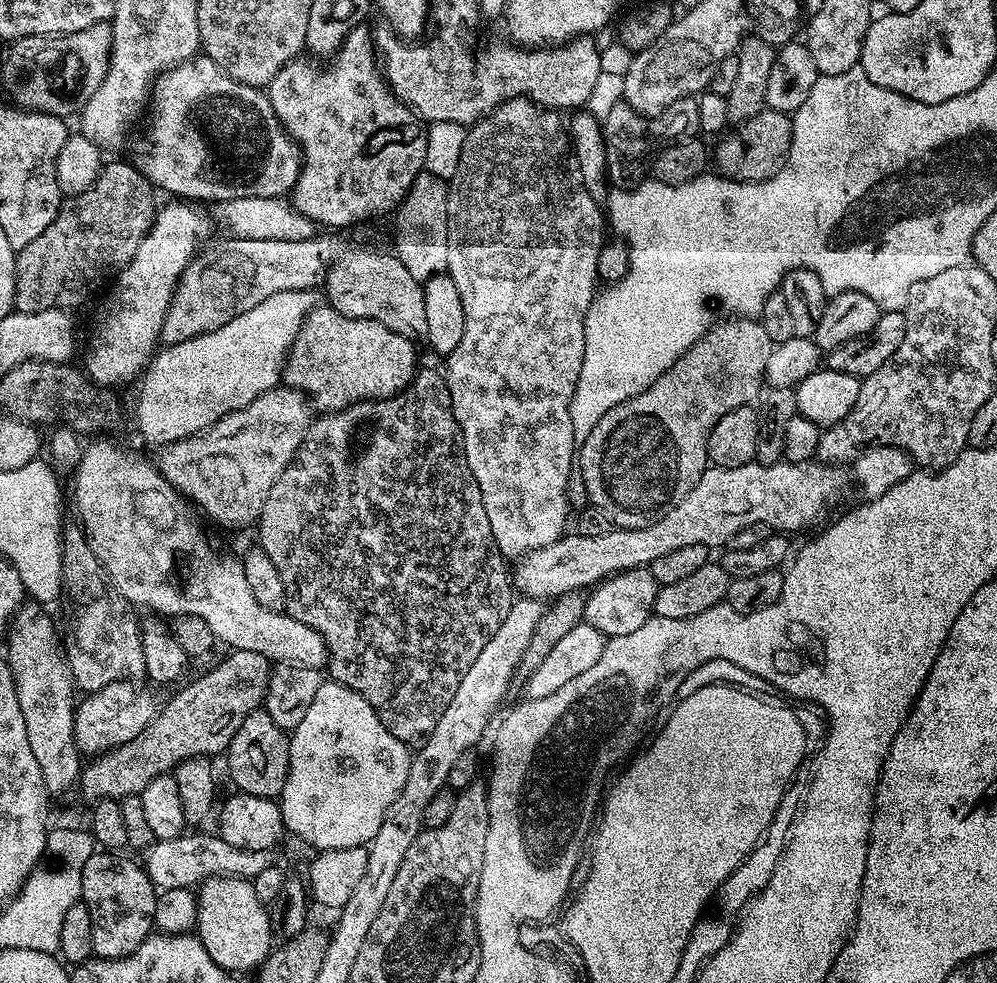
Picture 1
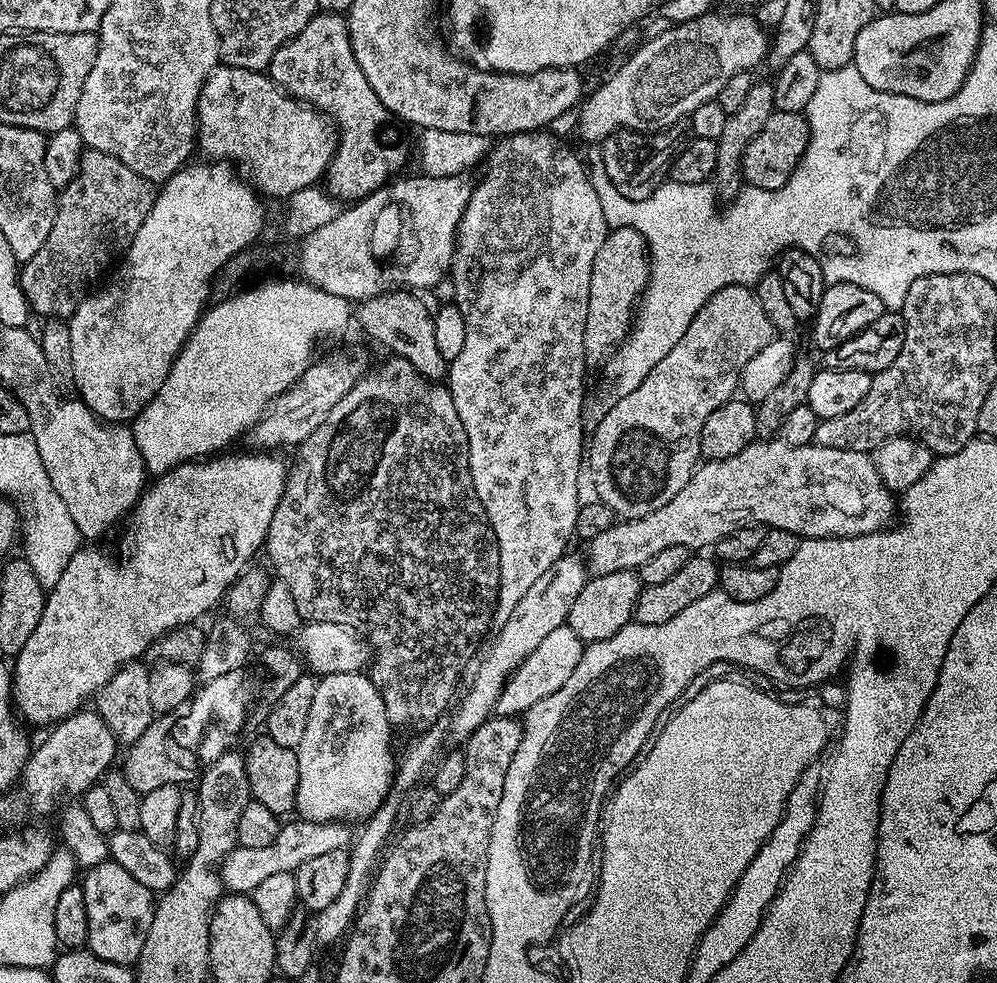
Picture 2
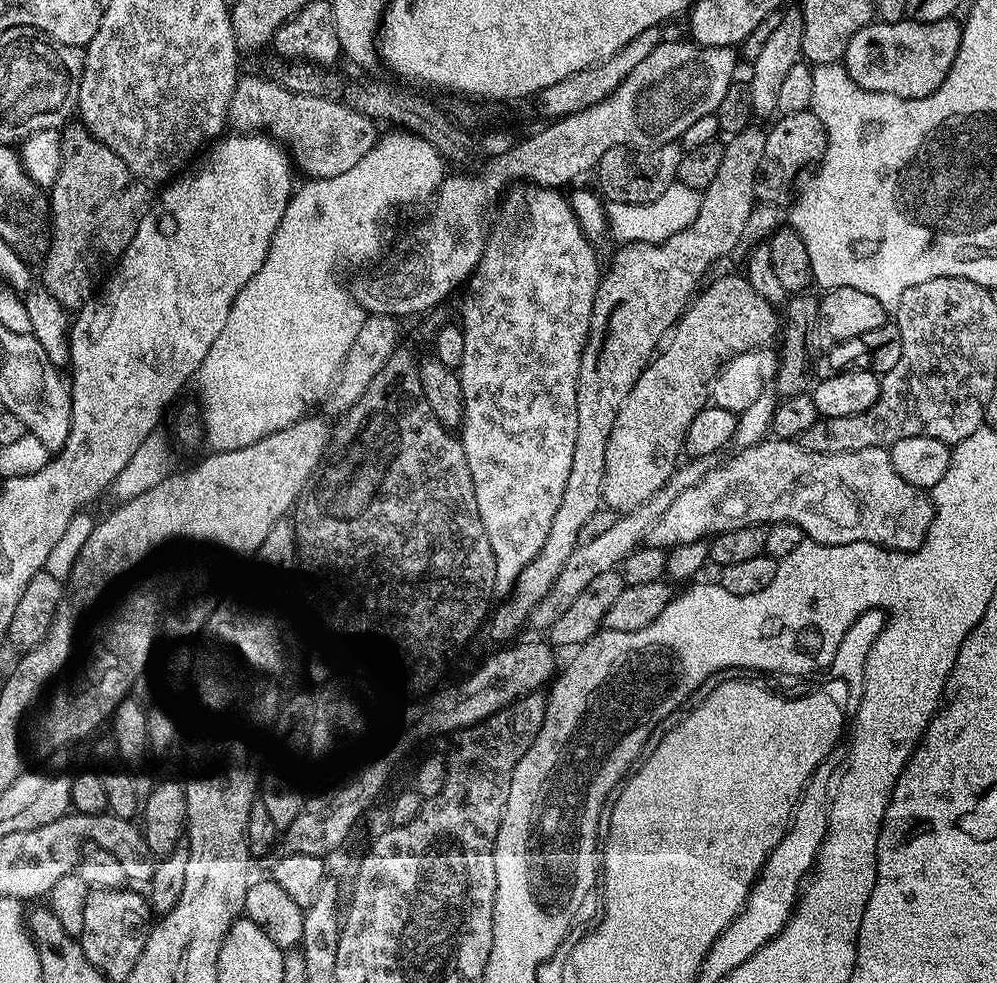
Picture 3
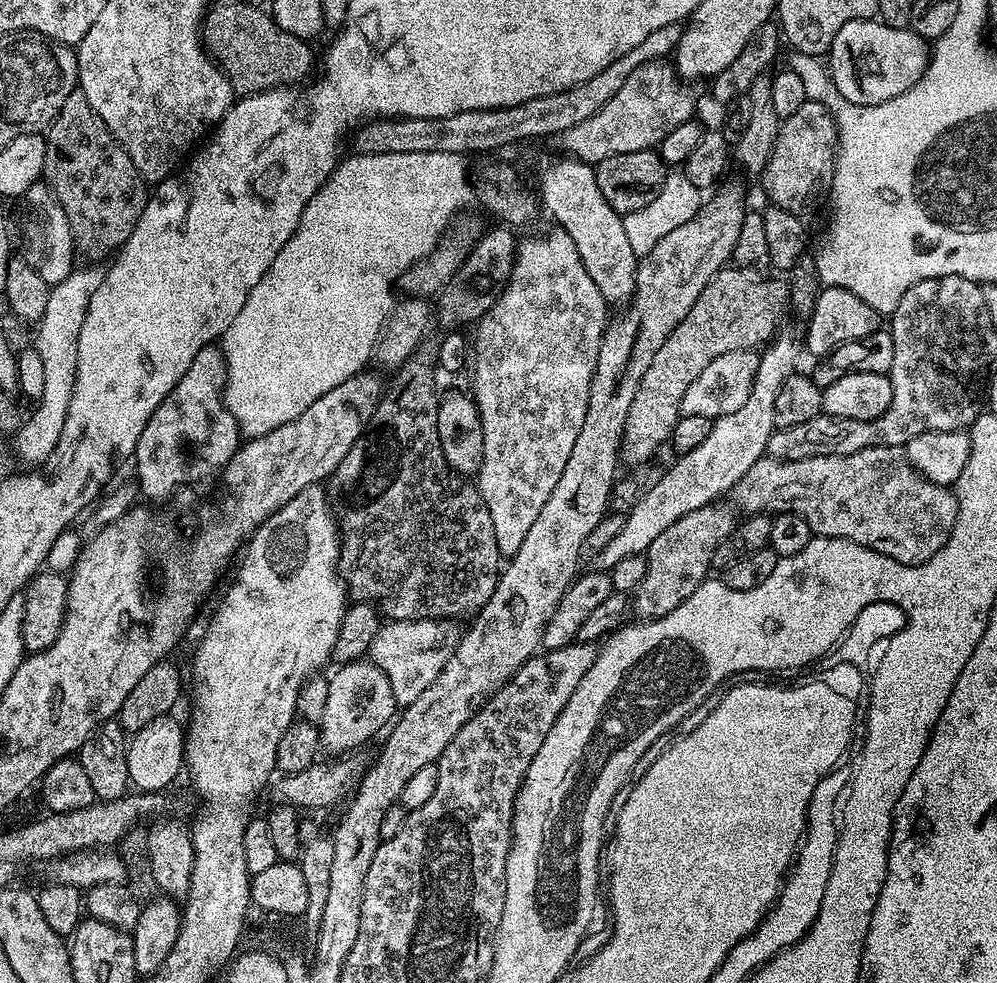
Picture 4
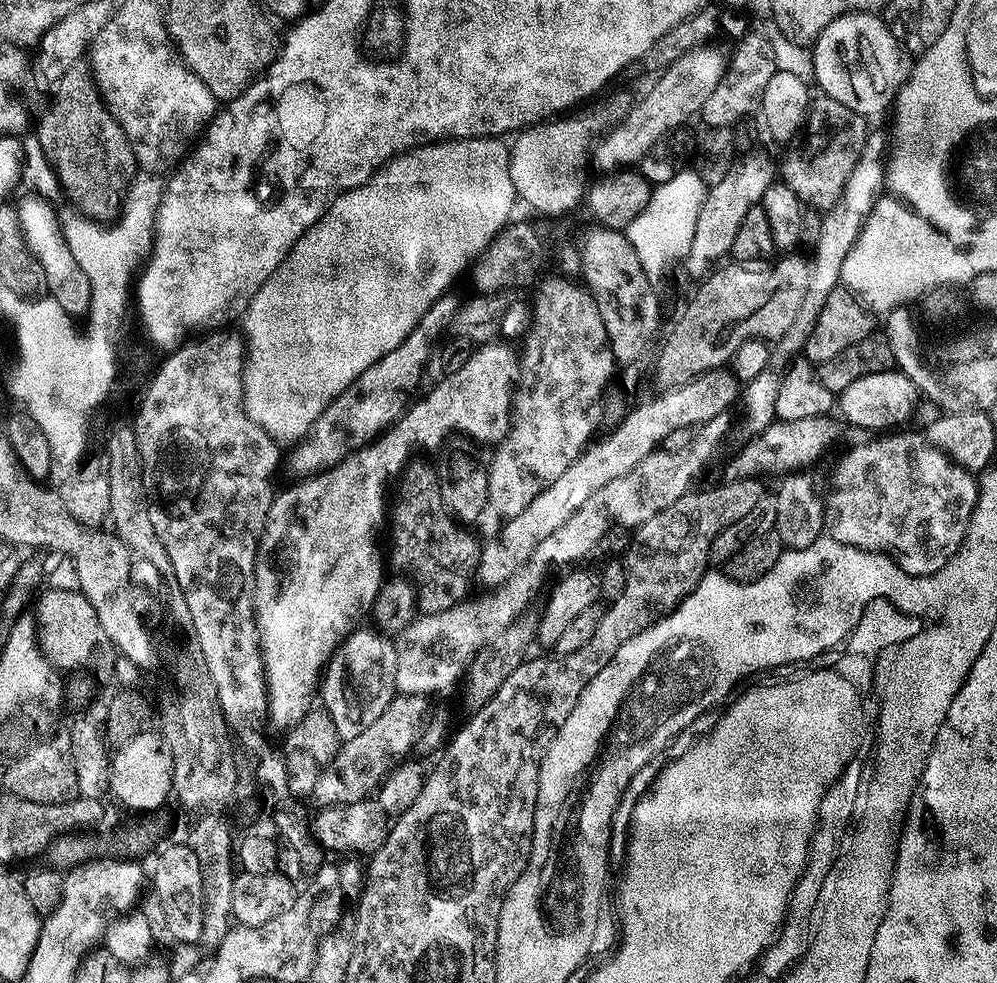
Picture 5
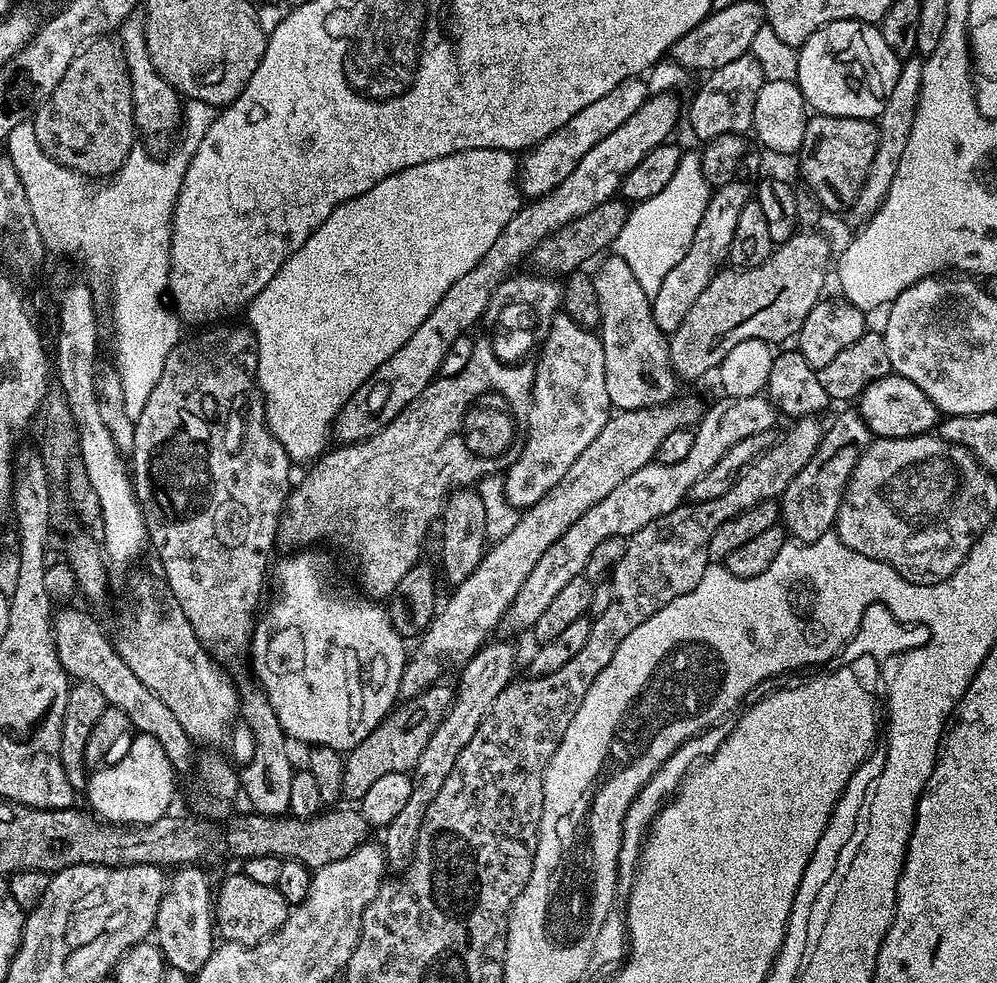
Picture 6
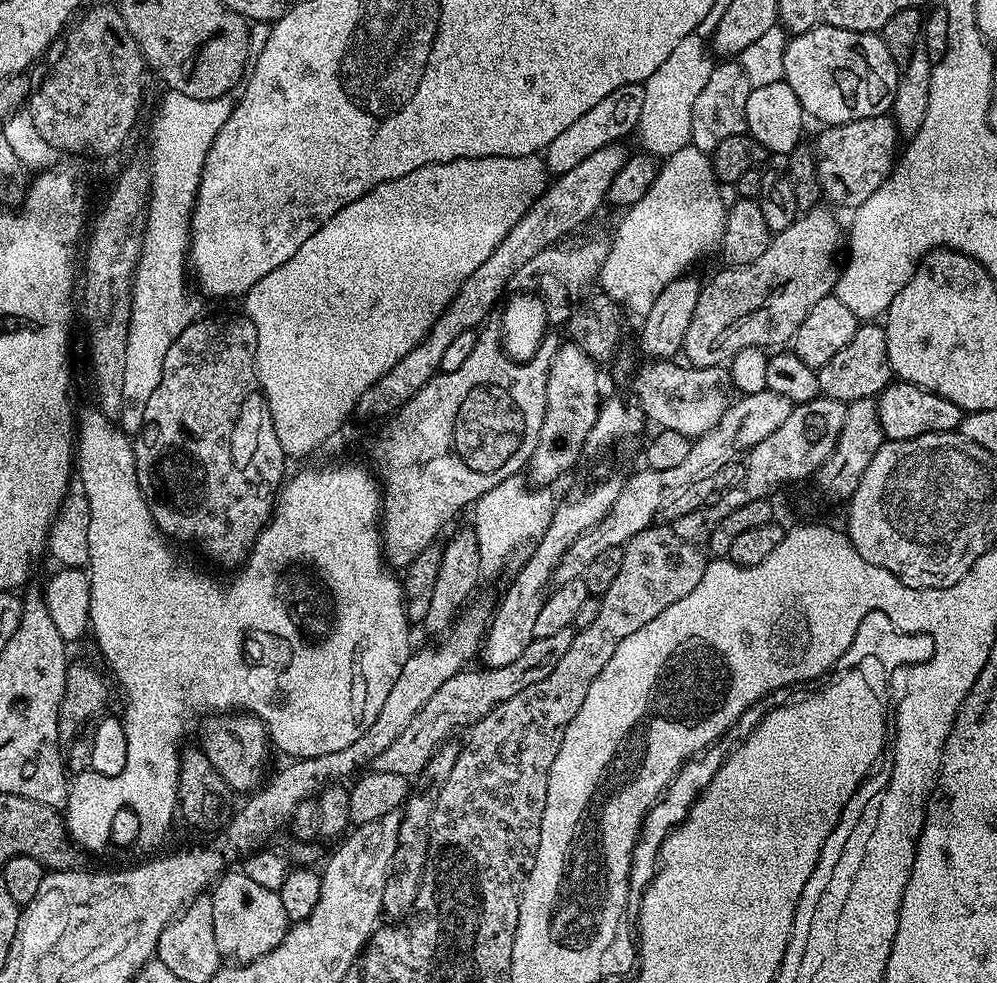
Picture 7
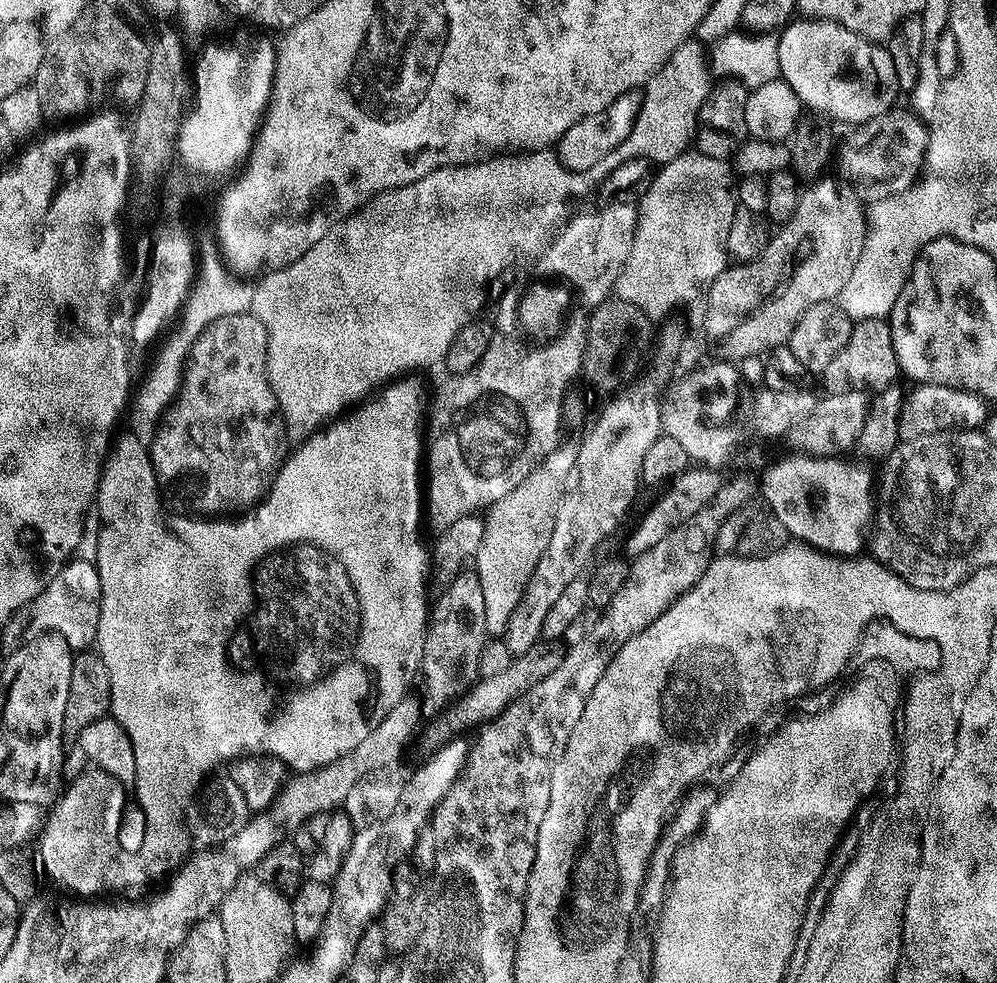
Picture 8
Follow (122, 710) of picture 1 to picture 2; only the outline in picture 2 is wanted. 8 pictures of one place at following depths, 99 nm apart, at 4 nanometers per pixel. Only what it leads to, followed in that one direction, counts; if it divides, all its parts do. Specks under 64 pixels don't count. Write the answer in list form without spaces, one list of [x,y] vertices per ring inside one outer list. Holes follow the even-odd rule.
[[[95,710],[78,711],[60,721],[49,732],[52,733],[37,748],[35,745],[31,749],[28,765],[18,781],[21,806],[36,816],[55,813],[63,792],[82,794],[97,783],[113,767],[112,759],[118,748],[116,736]]]

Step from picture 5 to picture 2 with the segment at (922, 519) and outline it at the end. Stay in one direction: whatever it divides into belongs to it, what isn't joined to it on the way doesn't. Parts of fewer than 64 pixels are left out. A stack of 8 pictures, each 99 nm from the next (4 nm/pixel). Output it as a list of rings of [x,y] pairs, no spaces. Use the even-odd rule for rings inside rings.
[[[760,438],[746,446],[742,454],[734,454],[734,458],[701,463],[692,473],[690,482],[686,482],[686,486],[682,486],[682,490],[674,494],[674,498],[670,498],[666,506],[658,506],[654,514],[637,520],[621,519],[616,522],[620,524],[612,524],[609,528],[602,529],[588,544],[586,567],[592,576],[614,574],[618,570],[639,570],[642,562],[654,558],[654,554],[667,550],[670,546],[708,550],[722,538],[726,538],[726,534],[751,524],[764,524],[769,529],[790,530],[790,534],[795,536],[817,540],[881,532],[889,527],[897,516],[897,497],[882,482],[869,453],[834,450],[830,446],[815,442],[790,446],[779,438]]]

